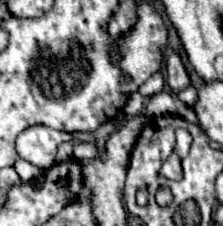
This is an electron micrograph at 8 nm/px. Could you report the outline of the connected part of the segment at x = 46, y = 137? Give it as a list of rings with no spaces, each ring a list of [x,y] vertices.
[[[30,126],[18,136],[16,150],[20,158],[32,162],[34,166],[50,168],[54,164],[56,146],[62,142],[70,142],[72,138],[72,134],[52,130],[48,126]]]

